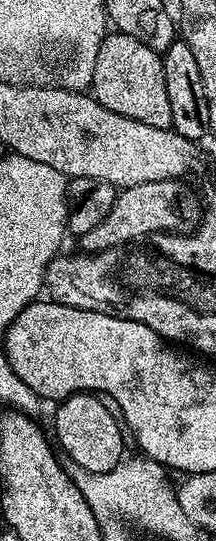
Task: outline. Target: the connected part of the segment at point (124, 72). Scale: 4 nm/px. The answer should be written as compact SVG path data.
M117 32L107 33L98 49L90 86L92 97L104 104L108 112L128 116L128 120L140 120L140 124L152 124L152 128L171 129L172 106L168 104L162 54L148 48L148 44L140 44L136 36Z

